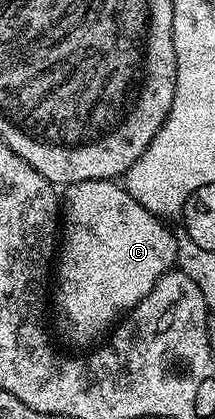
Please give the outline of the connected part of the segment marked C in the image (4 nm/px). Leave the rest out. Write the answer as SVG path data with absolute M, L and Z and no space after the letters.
M100 178L79 180L63 190L63 233L55 258L57 310L65 325L65 334L77 346L89 348L100 343L113 327L155 288L157 281L177 262L177 238L157 215L143 208L120 181Z

